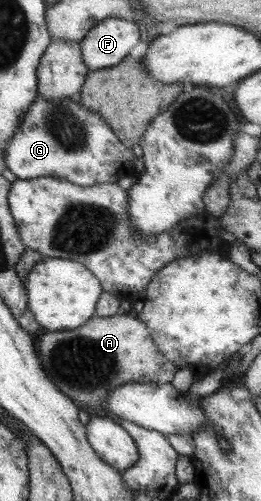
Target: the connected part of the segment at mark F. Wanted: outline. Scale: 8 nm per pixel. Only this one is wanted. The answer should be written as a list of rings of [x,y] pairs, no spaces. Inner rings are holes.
[[[115,17],[104,19],[79,41],[83,62],[91,70],[119,65],[139,43],[140,35],[136,22]]]

